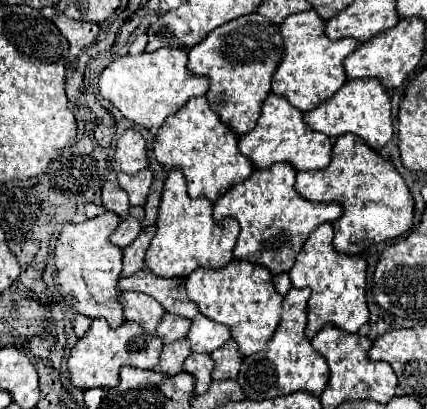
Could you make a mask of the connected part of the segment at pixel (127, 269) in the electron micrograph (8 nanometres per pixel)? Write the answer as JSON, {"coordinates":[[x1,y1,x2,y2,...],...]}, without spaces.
{"coordinates":[[148,226,140,232,140,236,124,248,124,270,122,270,122,276,130,276,130,274,136,274,138,270,144,270,144,256,146,256,146,248,150,244,150,240,154,238,154,232,156,228,154,226]]}

